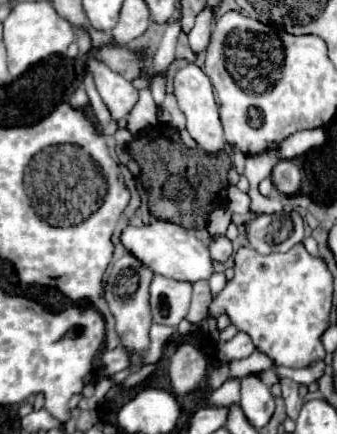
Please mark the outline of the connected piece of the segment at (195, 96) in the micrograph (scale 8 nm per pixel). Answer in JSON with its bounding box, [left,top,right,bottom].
[174,63,226,153]

